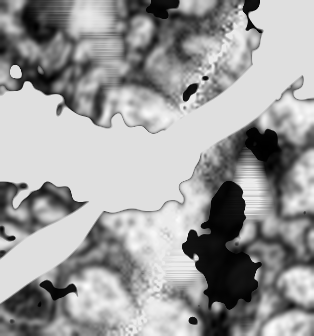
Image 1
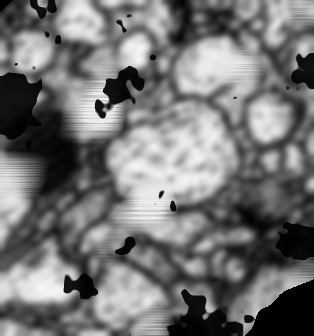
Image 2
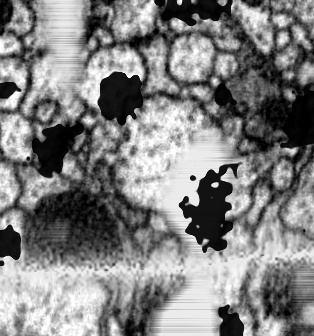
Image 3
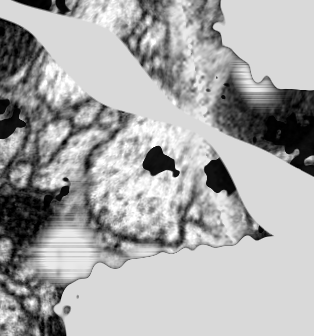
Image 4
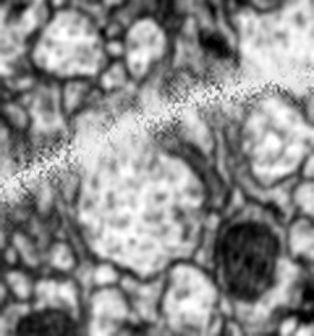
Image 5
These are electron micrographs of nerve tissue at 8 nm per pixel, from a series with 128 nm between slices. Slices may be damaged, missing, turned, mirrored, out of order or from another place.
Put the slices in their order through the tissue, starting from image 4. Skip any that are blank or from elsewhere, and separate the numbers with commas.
4, 3, 2, 1, 5

